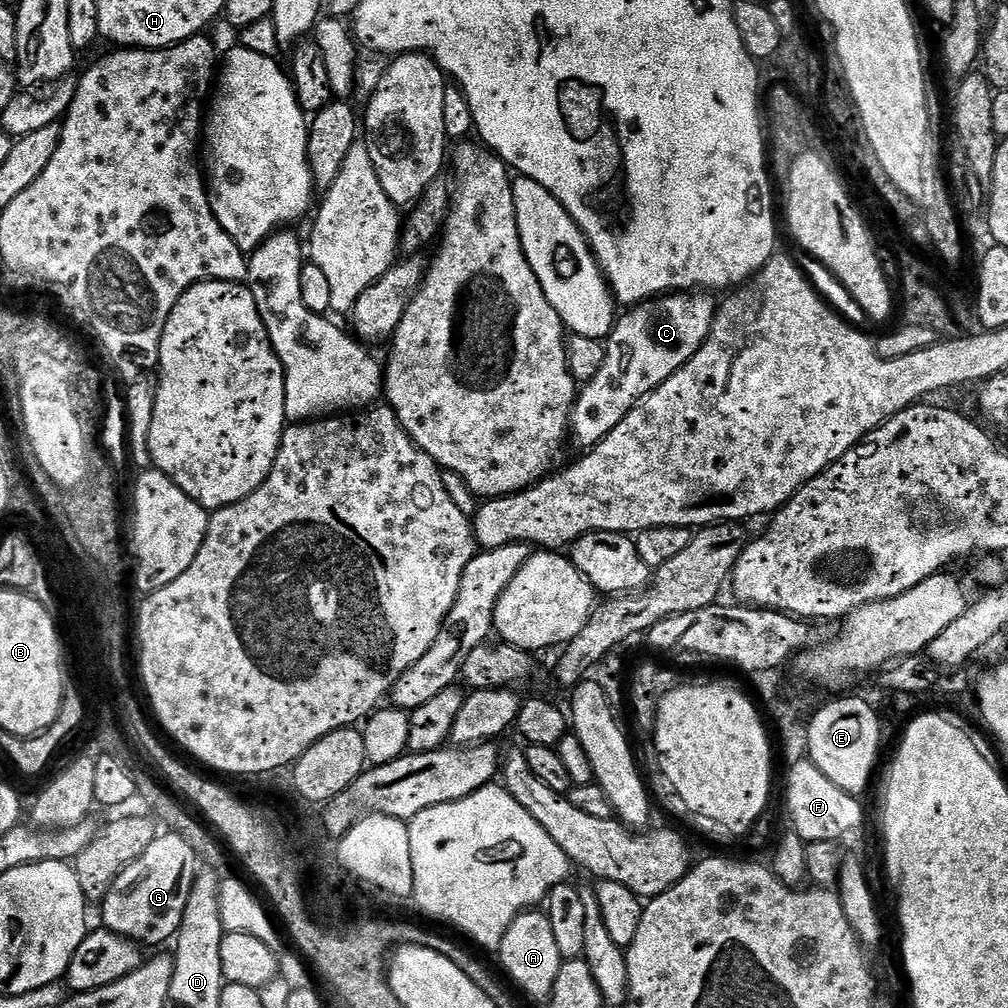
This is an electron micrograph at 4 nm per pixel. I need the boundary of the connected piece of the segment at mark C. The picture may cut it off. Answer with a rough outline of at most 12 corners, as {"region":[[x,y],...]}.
{"region":[[665,294],[617,319],[570,436],[591,450],[706,342],[718,304]]}

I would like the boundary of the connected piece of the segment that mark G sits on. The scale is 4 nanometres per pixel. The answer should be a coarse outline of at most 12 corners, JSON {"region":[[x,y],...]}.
{"region":[[169,830],[102,901],[103,927],[141,946],[169,943],[197,875]]}

